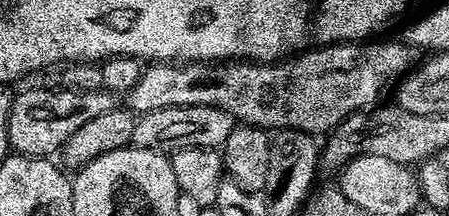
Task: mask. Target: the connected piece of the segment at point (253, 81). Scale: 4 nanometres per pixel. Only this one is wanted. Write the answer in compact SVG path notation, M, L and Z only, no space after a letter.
M374 40L369 44L324 44L319 48L309 49L307 52L299 53L297 56L287 57L285 60L276 62L251 62L249 60L231 60L229 62L155 62L147 65L143 69L142 75L136 80L134 87L131 90L125 91L124 98L126 98L125 105L131 111L137 112L139 115L147 114L153 110L163 110L169 106L211 106L212 108L220 108L224 112L228 112L235 123L245 124L248 126L259 126L261 130L267 132L281 132L284 130L303 130L305 134L312 134L315 136L325 135L327 132L334 132L339 129L338 126L345 118L350 118L353 114L358 114L361 110L369 111L371 108L377 107L383 101L382 97L391 90L397 87L399 83L405 79L406 75L411 70L415 69L416 63L419 61L420 55L419 47L410 45L405 40L399 42L378 42L382 40Z

